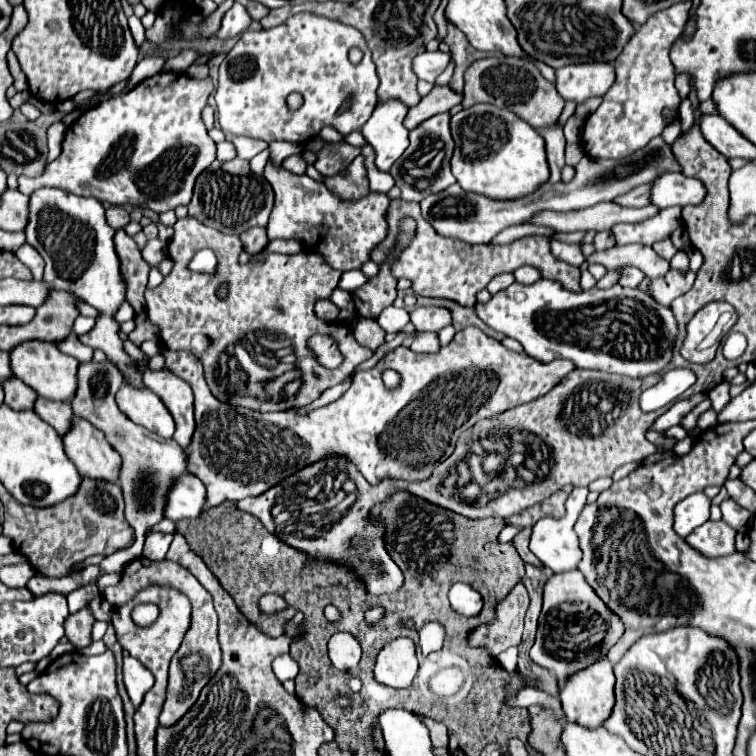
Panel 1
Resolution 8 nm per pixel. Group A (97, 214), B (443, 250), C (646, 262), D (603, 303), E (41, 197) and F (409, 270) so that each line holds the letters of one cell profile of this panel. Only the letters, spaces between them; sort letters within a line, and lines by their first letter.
A E
B F
C
D

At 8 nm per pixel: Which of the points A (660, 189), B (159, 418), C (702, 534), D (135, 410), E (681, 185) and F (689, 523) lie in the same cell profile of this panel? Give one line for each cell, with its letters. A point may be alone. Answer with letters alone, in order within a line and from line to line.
A E
B D
C
F

